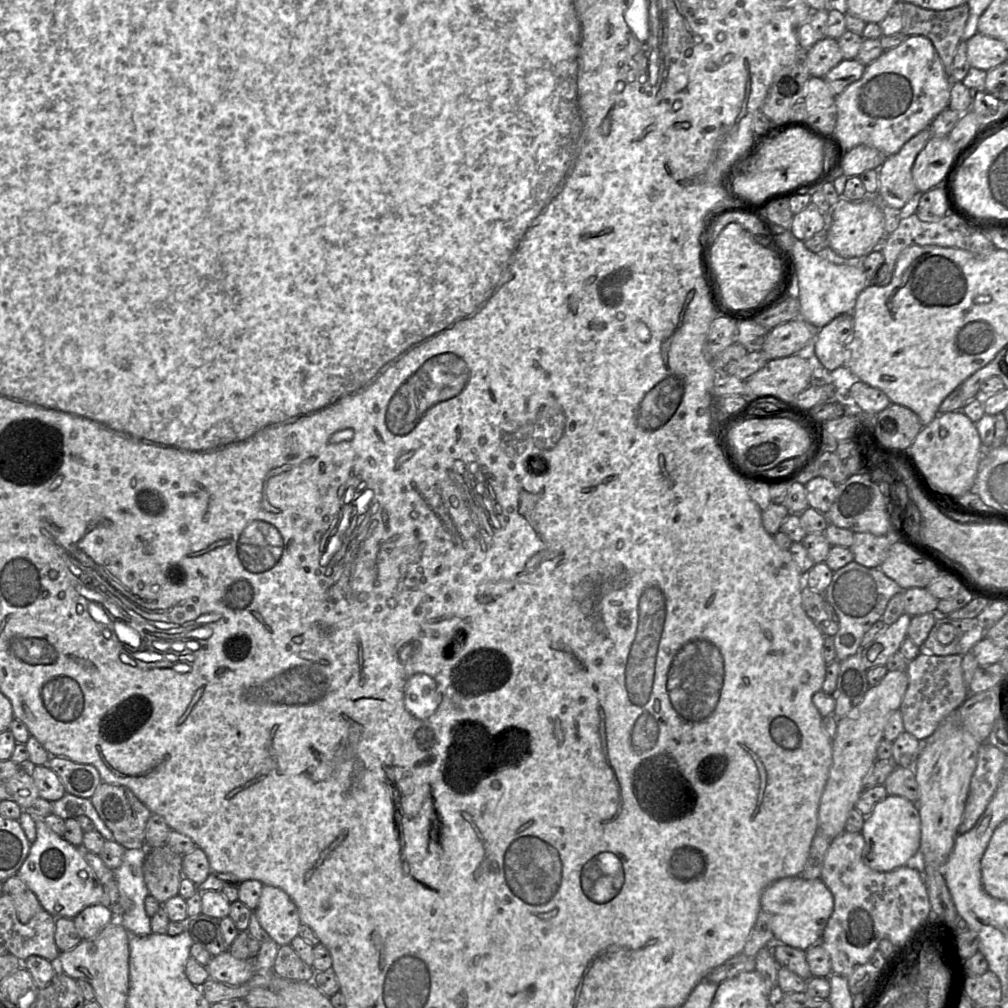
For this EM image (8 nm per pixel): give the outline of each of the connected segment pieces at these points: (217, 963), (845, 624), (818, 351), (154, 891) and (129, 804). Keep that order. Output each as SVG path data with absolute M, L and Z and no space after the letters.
M229 950L214 956L207 966L211 979L239 986L248 982L256 973L255 962L252 959L238 959Z
M854 560L833 572L824 598L839 619L839 629L833 636L836 660L843 661L859 651L864 634L875 622L881 620L889 600L902 591L904 590L879 568L868 568Z
M852 313L840 314L817 329L815 339L812 341L812 351L818 366L826 371L833 371L847 365L852 337Z
M168 846L148 849L143 865L144 880L150 896L160 904L179 894L182 856Z
M102 782L90 798L98 815L113 834L113 840L126 849L145 847L145 829L150 810L128 788Z

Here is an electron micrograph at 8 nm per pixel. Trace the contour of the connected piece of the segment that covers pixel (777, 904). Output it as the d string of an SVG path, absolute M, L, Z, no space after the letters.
M791 876L766 887L760 898L760 906L761 911L771 916L771 929L775 941L806 951L820 942L833 912L834 900L831 891L820 878L806 880L799 876Z

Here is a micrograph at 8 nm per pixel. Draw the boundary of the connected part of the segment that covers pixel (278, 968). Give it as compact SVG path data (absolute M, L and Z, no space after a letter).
M291 945L279 947L272 972L283 978L295 981L312 981L316 971L306 965Z

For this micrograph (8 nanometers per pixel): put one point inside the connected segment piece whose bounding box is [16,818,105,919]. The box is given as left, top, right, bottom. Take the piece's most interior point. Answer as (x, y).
(56, 872)

